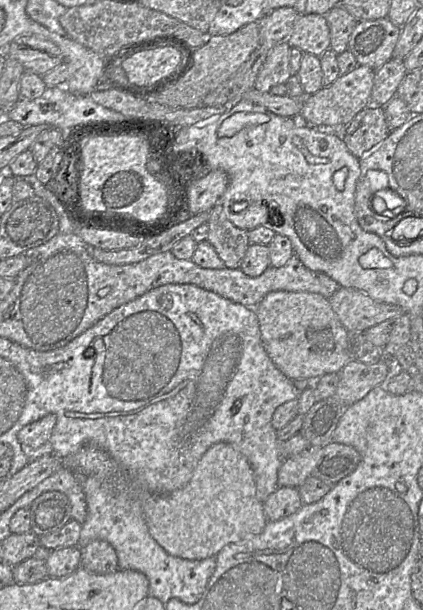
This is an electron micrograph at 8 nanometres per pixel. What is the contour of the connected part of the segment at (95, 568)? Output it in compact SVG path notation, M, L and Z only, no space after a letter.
M102 539L81 547L81 567L97 574L108 574L119 569L118 556L113 546Z

